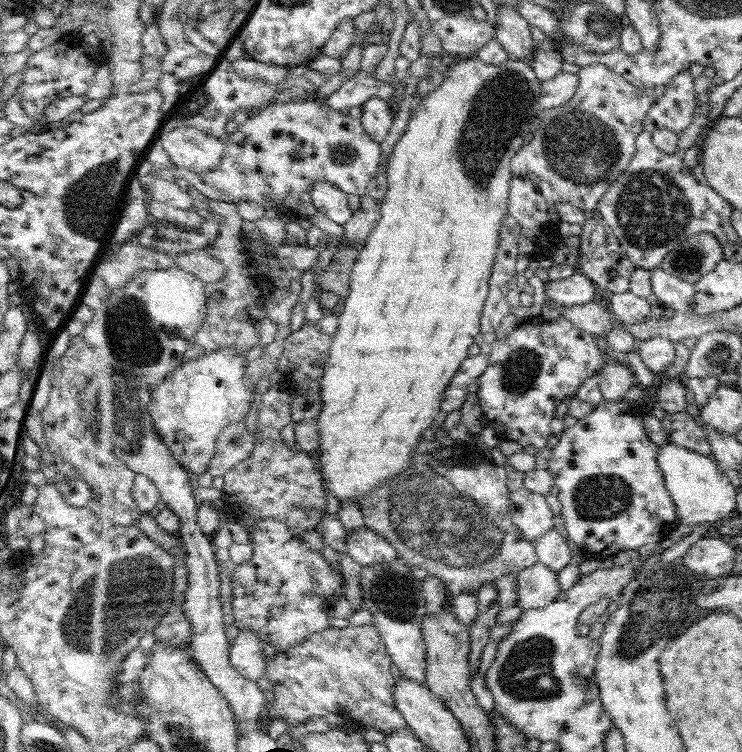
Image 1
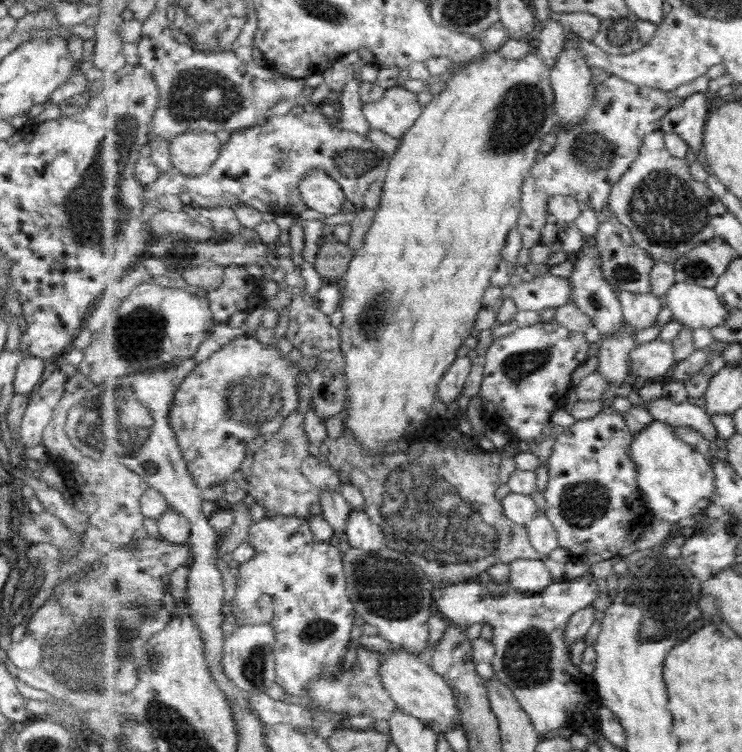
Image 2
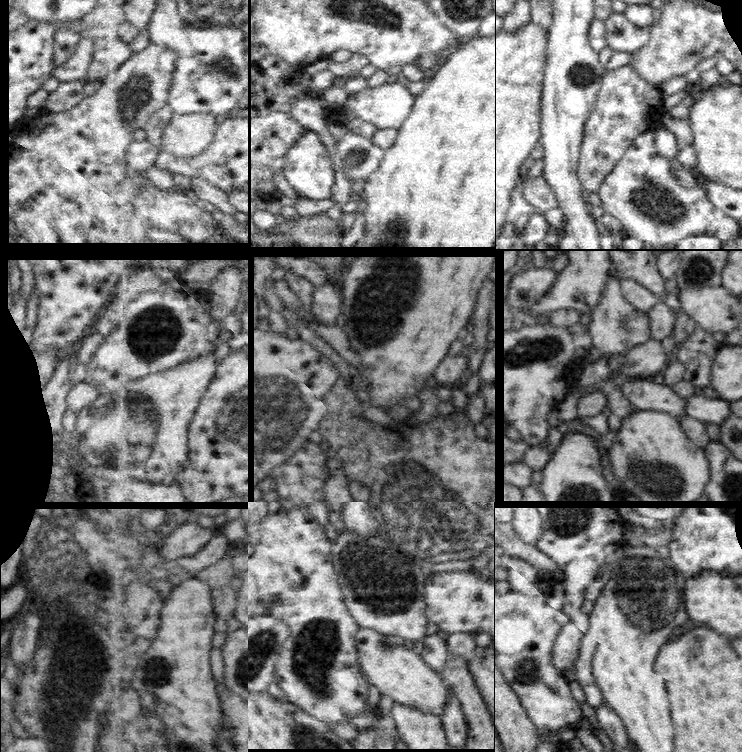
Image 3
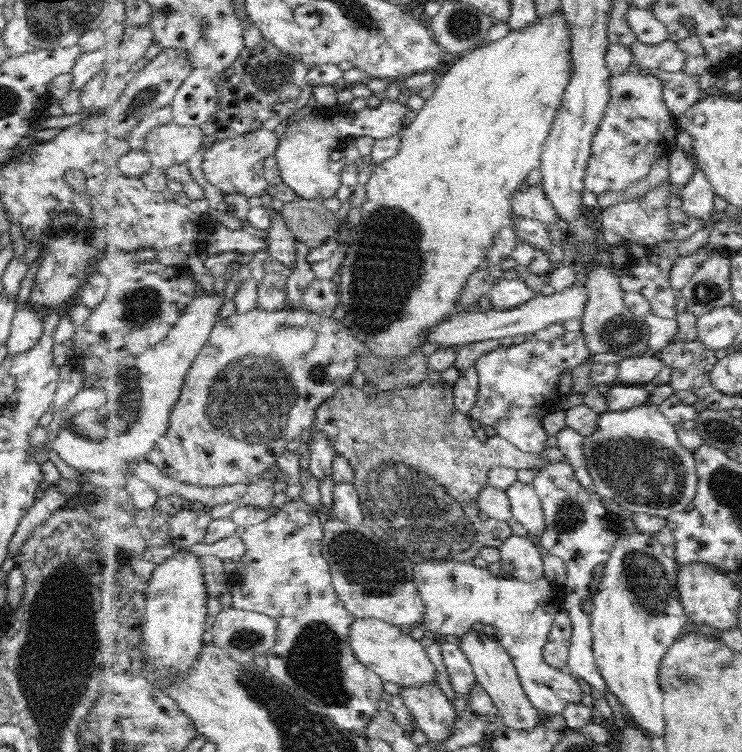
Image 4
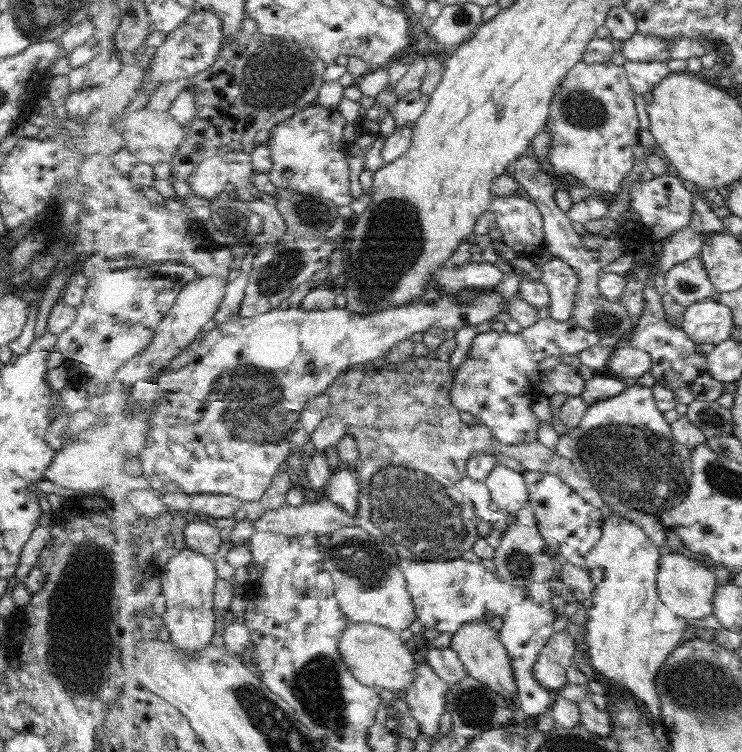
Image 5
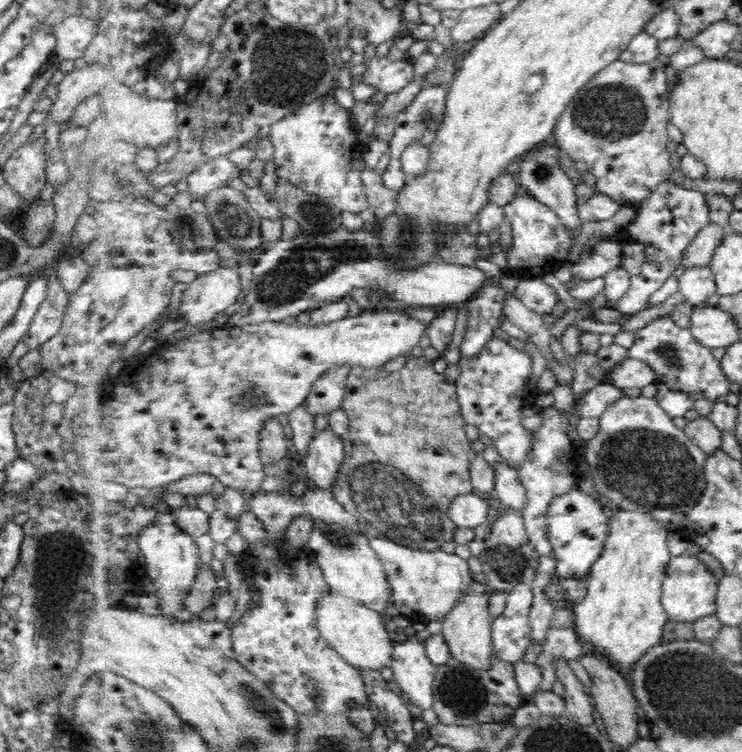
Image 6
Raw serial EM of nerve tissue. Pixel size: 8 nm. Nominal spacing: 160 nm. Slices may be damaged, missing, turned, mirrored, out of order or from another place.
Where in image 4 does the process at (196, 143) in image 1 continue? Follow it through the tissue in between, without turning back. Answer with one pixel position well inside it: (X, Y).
(171, 146)

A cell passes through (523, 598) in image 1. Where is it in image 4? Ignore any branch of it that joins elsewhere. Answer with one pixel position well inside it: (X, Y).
(522, 560)

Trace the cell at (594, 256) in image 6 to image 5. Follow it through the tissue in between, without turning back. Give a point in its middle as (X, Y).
(561, 278)

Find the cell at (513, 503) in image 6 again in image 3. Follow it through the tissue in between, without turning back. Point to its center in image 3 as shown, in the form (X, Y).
(529, 524)

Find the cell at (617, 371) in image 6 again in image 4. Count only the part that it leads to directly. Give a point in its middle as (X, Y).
(634, 370)

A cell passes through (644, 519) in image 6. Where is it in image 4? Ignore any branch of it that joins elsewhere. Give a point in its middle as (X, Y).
(639, 609)

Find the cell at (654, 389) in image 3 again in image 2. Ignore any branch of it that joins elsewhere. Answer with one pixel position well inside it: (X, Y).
(666, 412)

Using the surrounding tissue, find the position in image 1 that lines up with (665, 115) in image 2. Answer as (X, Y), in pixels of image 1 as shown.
(652, 117)

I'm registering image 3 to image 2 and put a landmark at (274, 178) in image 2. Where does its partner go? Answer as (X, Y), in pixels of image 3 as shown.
(271, 169)

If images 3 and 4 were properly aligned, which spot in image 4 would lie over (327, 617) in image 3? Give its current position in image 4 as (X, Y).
(328, 611)

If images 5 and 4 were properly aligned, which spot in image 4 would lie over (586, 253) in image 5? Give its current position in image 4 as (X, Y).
(604, 267)

